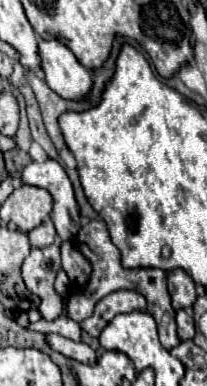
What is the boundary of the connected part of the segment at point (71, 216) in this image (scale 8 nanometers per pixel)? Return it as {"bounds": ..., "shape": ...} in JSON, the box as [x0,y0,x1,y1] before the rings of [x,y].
{"bounds":[21,158,81,240],"shape":[[[51,158],[47,162],[31,162],[21,172],[21,182],[49,190],[53,196],[51,220],[57,228],[59,240],[73,240],[77,228],[81,228],[81,208],[75,200],[71,180],[67,178],[63,166]]]}

